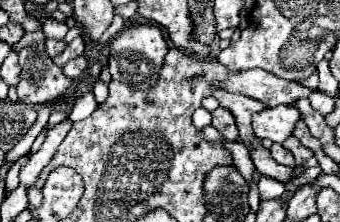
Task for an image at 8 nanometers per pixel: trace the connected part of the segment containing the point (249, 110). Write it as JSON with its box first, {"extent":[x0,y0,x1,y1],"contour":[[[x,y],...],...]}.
{"extent":[213,89,265,147],"contour":[[[215,89],[213,97],[221,103],[221,107],[229,109],[235,115],[237,127],[241,133],[241,141],[249,147],[249,143],[256,138],[253,129],[251,129],[251,117],[253,117],[253,113],[263,111],[265,105],[259,103],[257,99],[251,99],[245,95],[235,95],[235,93],[229,93],[225,89]]]}

